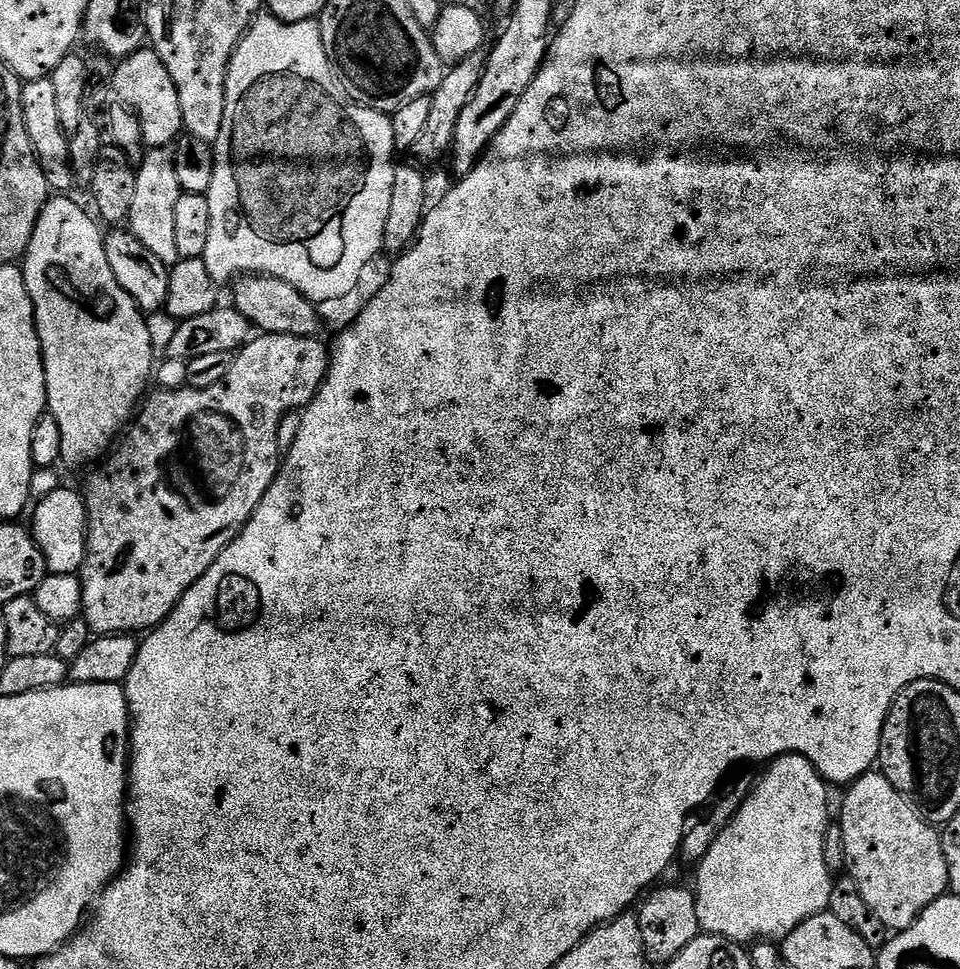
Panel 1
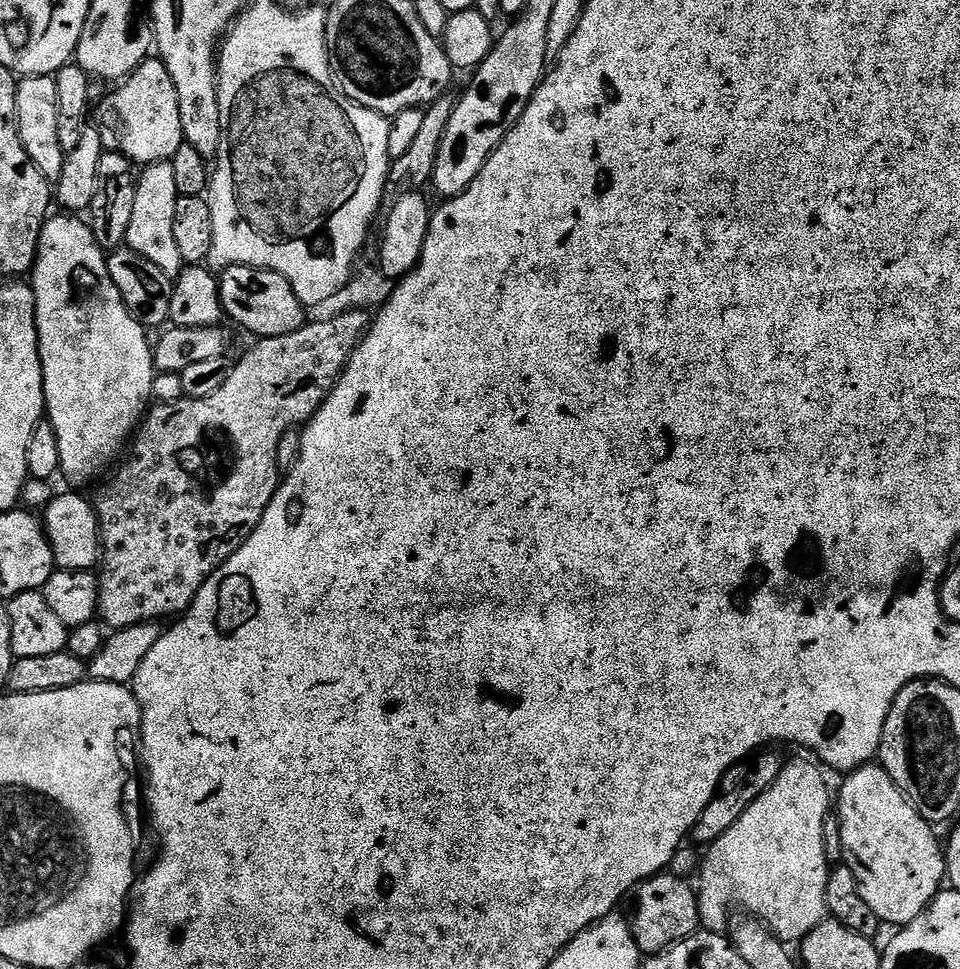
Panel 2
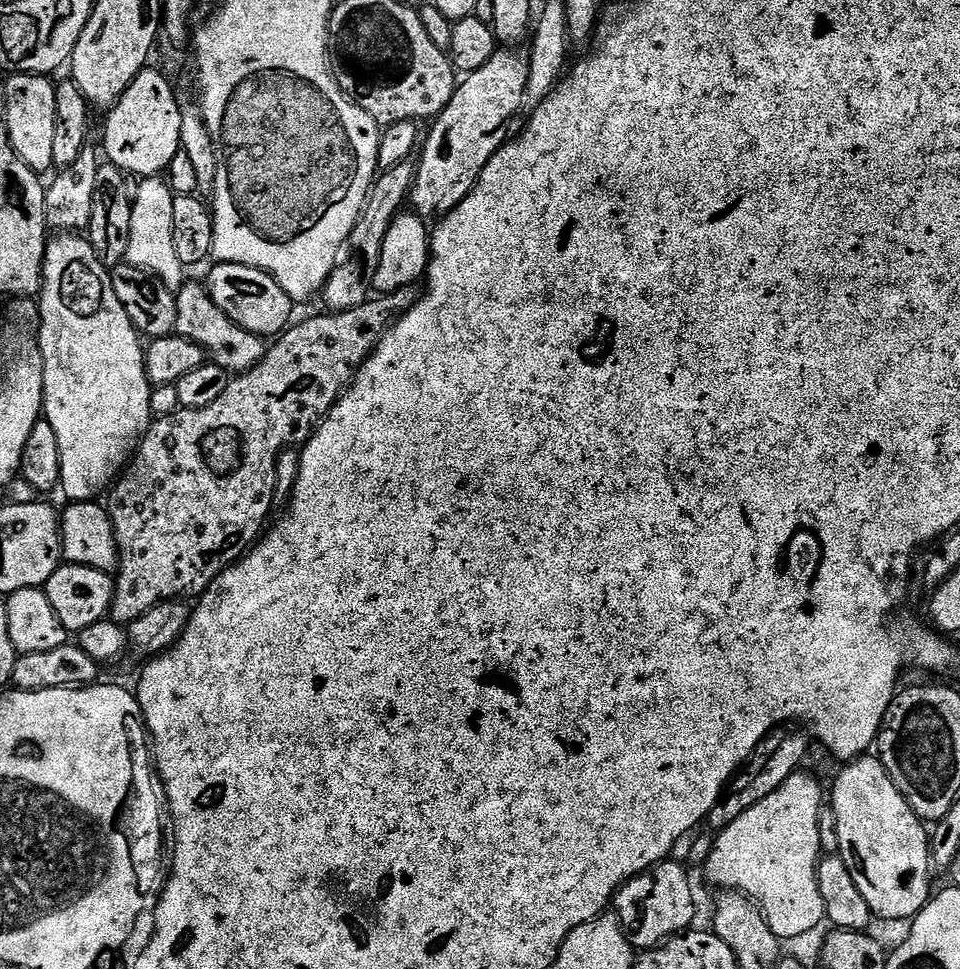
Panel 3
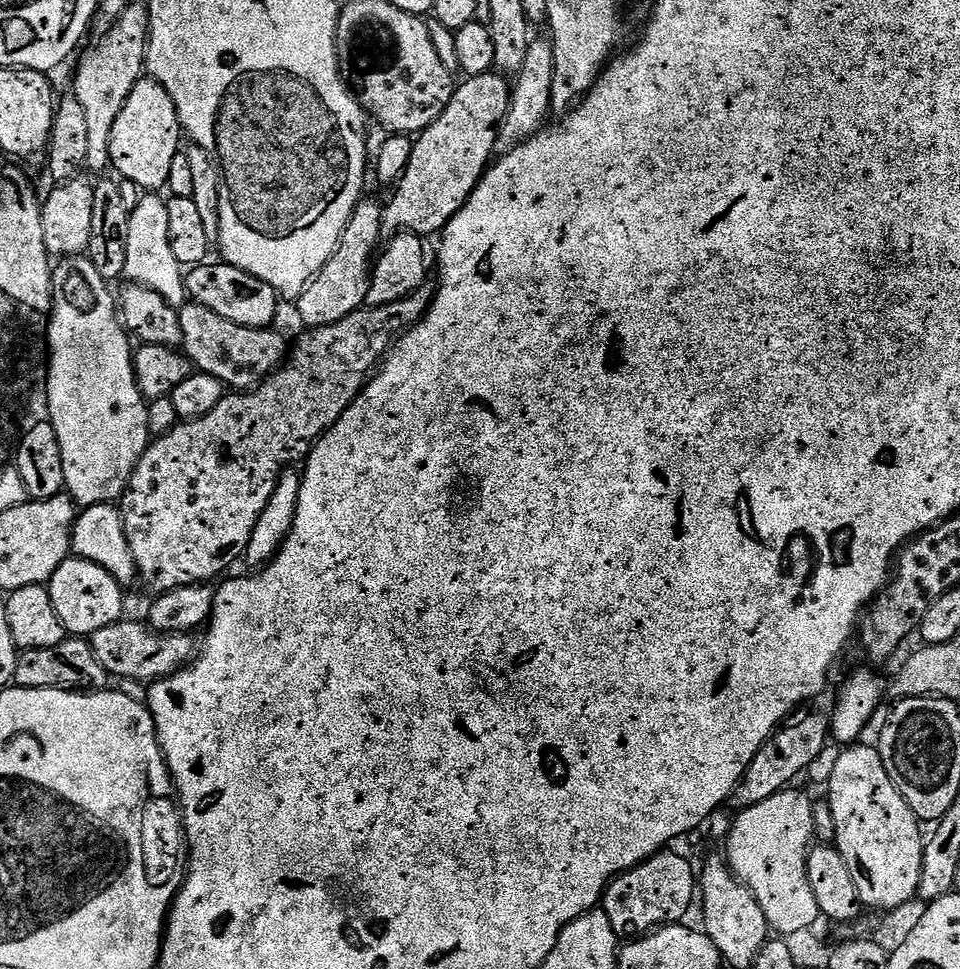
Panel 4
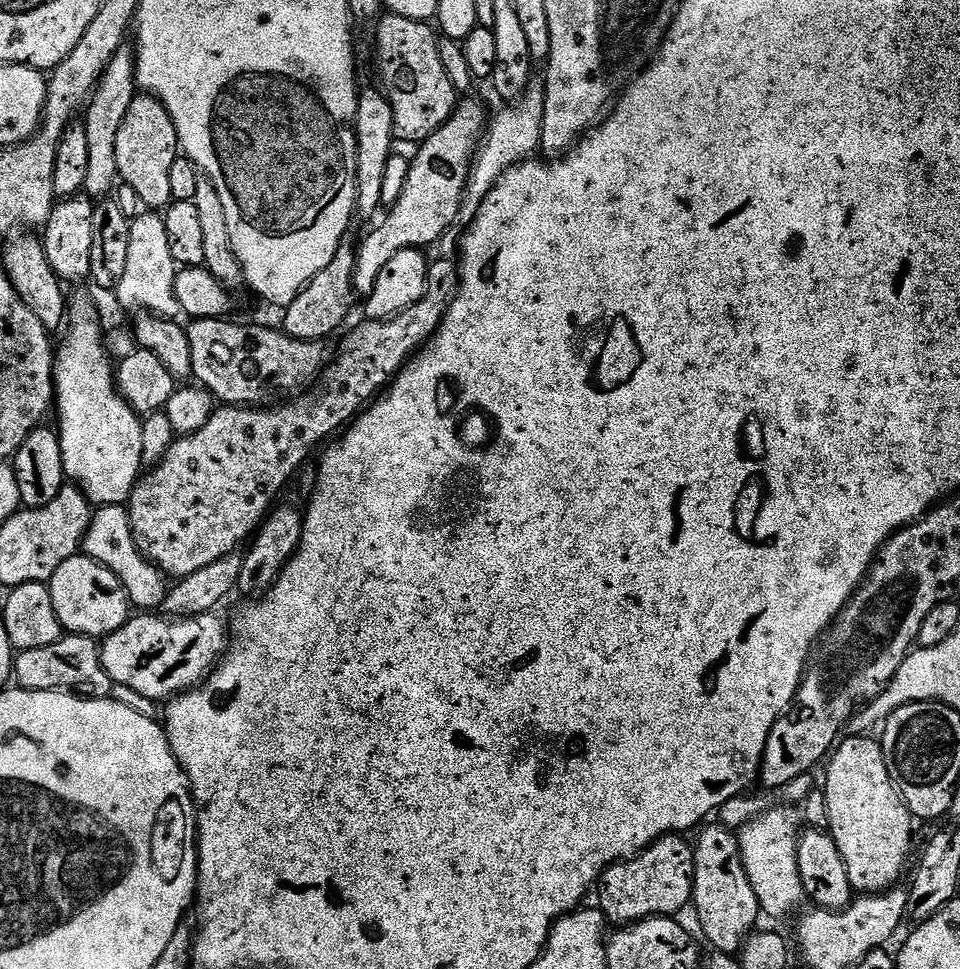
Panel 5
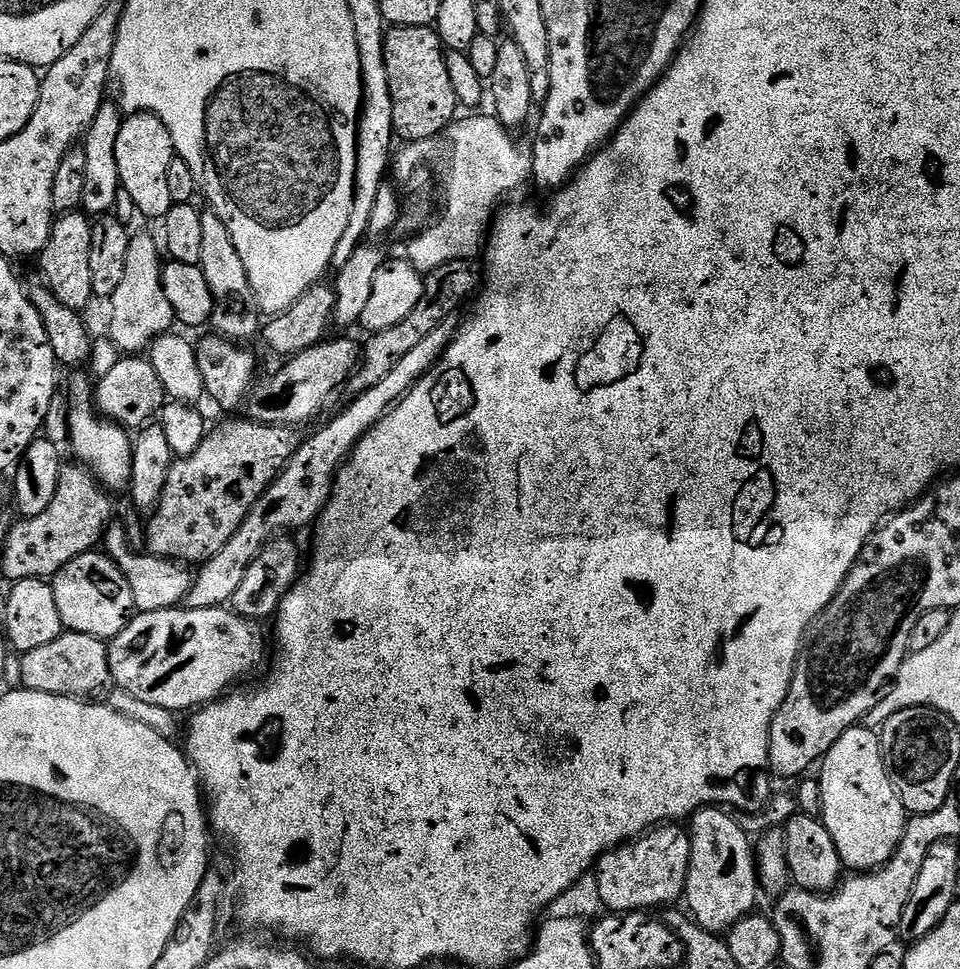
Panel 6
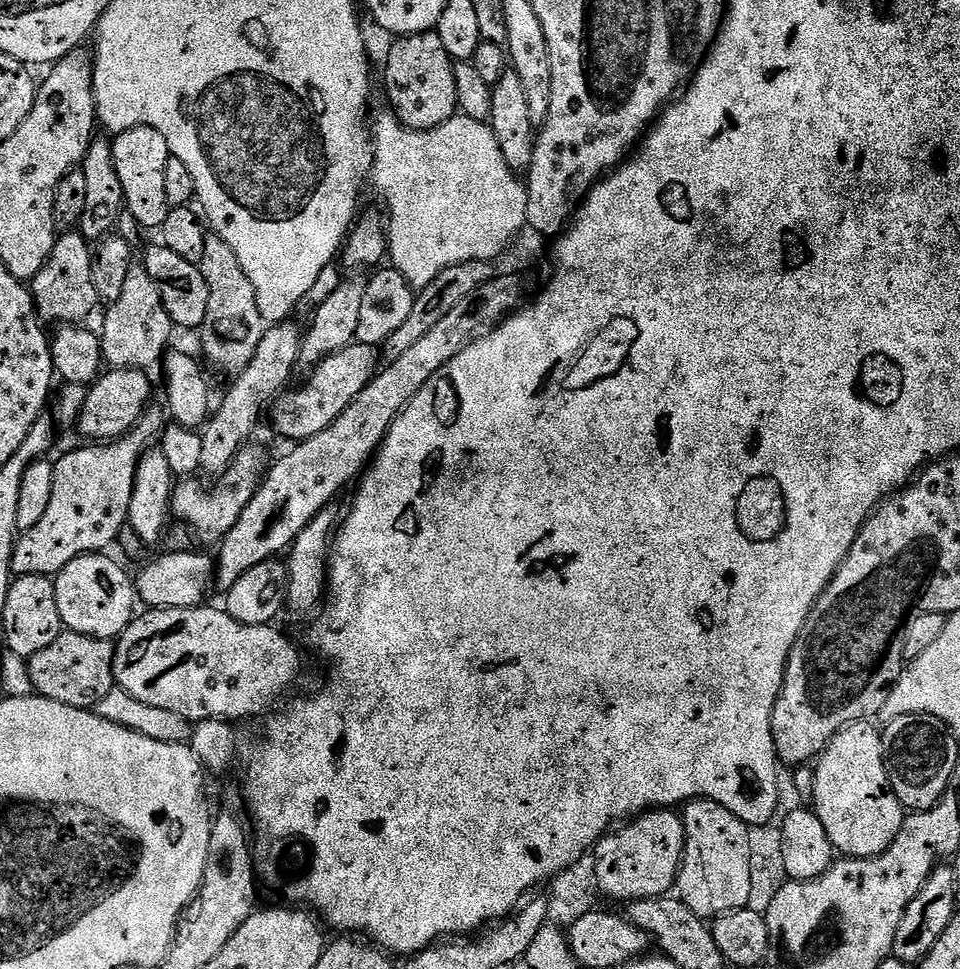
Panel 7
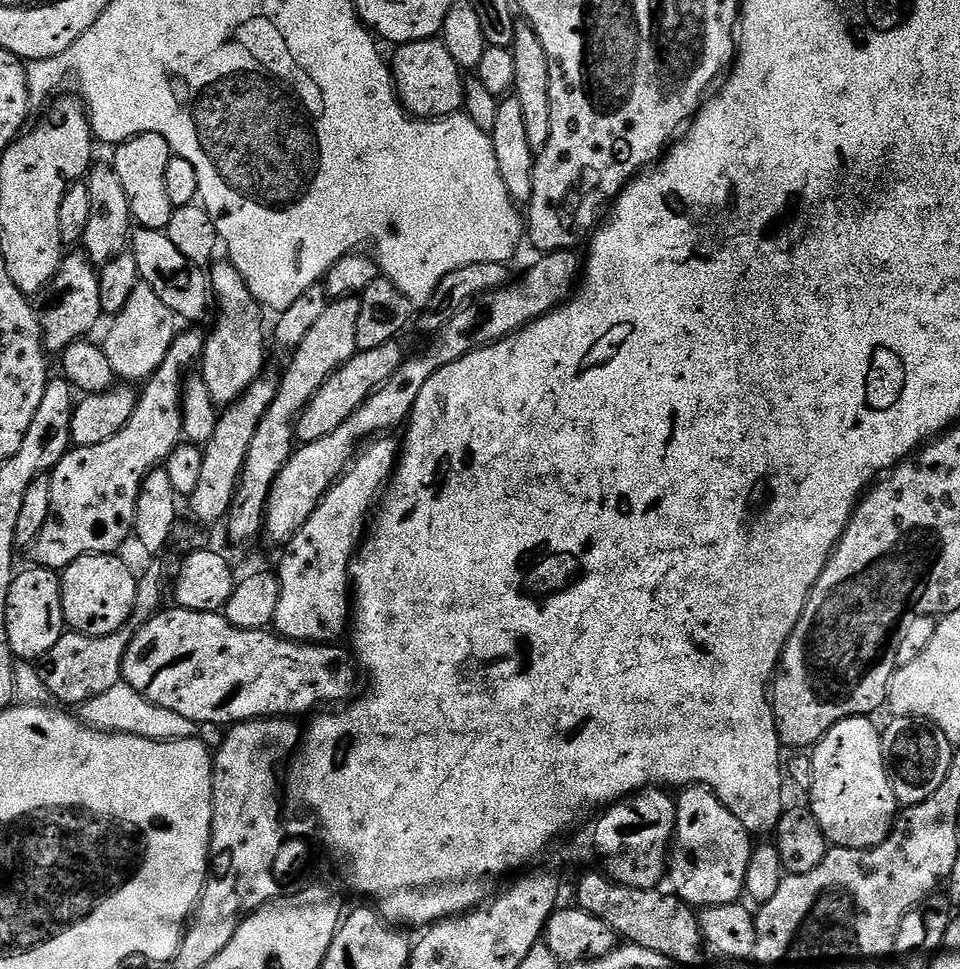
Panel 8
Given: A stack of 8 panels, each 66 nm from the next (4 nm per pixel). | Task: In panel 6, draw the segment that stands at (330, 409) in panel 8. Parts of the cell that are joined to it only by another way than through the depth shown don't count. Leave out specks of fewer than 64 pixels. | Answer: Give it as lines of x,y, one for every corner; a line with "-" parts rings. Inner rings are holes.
325,338
312,348
302,350
297,356
289,356
280,368
280,389
272,396
272,404
252,404
247,415
261,424
297,426
308,424
328,404
328,399
339,388
347,385
361,359
362,348
352,340

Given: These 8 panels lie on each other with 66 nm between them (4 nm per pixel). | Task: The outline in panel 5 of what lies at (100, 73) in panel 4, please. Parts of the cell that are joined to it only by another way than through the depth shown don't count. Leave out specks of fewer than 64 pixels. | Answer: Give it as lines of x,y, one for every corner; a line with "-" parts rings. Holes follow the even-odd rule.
120,47
110,58
102,78
96,83
92,98
86,105
82,123
90,146
90,174
86,178
84,192
92,198
104,198
115,184
118,184
118,130
130,110
130,102
138,95
136,83
136,54
131,47

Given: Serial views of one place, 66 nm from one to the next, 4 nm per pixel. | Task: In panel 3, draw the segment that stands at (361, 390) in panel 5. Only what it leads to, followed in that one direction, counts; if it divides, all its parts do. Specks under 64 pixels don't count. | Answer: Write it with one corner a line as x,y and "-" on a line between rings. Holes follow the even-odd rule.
419,287
405,288
403,292
391,294
380,294
367,302
360,304
357,308
351,308
345,312
328,312
324,316
312,316
309,320
293,323
287,330
279,333
276,341
267,345
264,356
249,372
241,372
233,375
228,381
226,390
218,397
218,402
210,402
210,406
201,408
186,408
175,412
173,416
161,416
153,419
148,432
140,442
130,463
125,467
122,475
110,489
110,495
106,500
108,517
112,520
114,534
116,535
116,548
120,552
118,571
114,576
116,593
112,599
111,619
121,626
129,626
142,614
146,614
154,606
158,606
167,600
179,600
181,598
199,597
208,589
210,582
218,578
240,557
245,555
257,543
262,529
265,527
264,519
268,516
272,504
276,500
276,463
280,453
286,448
303,446
312,433
320,426
320,421
328,416
328,411
340,401
341,396
348,391
356,373
368,360
368,355
376,351
378,342
384,337
390,325
405,310
414,307
421,298
422,292

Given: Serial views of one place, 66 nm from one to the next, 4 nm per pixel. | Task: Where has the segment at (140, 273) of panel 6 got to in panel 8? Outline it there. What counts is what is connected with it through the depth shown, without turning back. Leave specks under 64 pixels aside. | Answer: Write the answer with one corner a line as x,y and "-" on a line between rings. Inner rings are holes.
143,282
134,286
134,292
130,294
130,302
122,306
120,313
109,324
112,325
108,328
108,337
102,340
102,347
114,374
124,382
147,381
148,377
158,370
158,366
164,361
170,346
178,335
177,317
168,309
166,302
162,302
162,298
158,298
158,294
154,294
154,290
150,290
150,286

